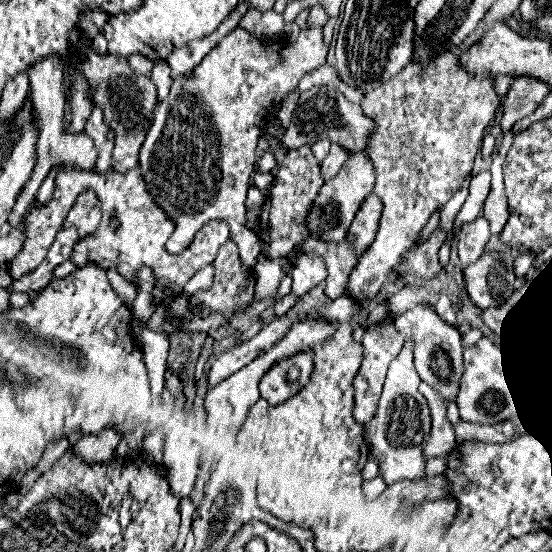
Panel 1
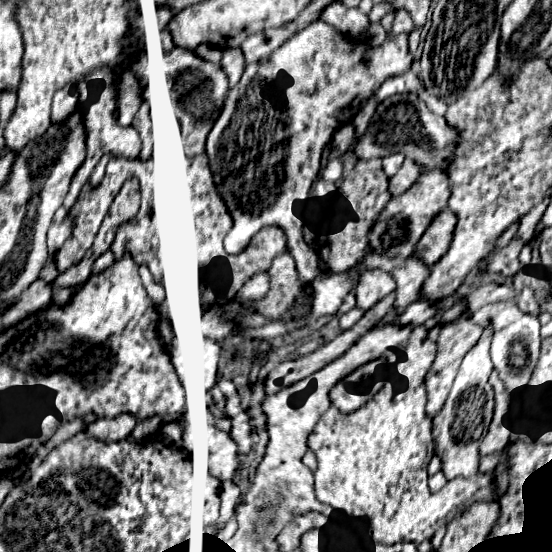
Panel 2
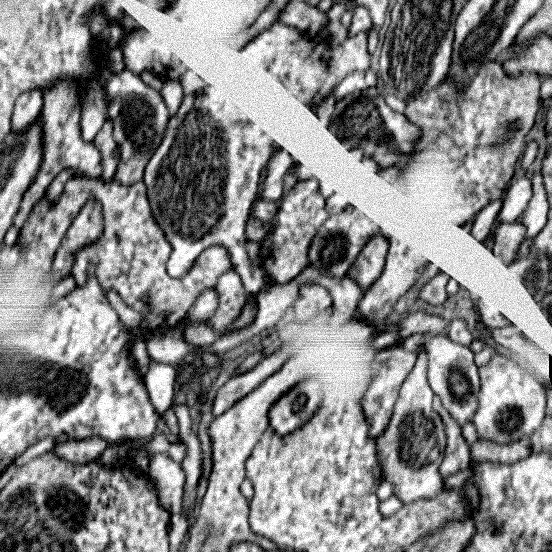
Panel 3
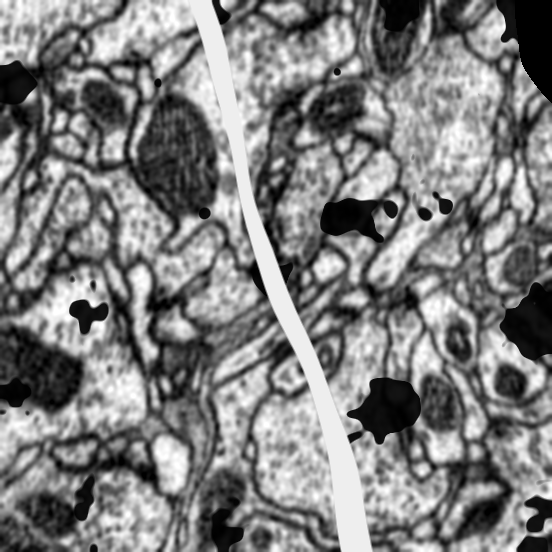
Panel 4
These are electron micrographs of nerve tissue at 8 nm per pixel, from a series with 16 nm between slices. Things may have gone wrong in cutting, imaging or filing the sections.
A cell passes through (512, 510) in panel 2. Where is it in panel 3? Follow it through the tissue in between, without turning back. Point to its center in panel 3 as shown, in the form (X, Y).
(527, 514)

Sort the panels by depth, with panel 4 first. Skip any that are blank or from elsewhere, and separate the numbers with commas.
4, 1, 2, 3

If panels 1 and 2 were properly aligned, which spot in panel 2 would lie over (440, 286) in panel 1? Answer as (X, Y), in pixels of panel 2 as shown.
(521, 282)

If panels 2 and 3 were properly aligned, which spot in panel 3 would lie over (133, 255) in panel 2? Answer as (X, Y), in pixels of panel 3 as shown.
(100, 281)

